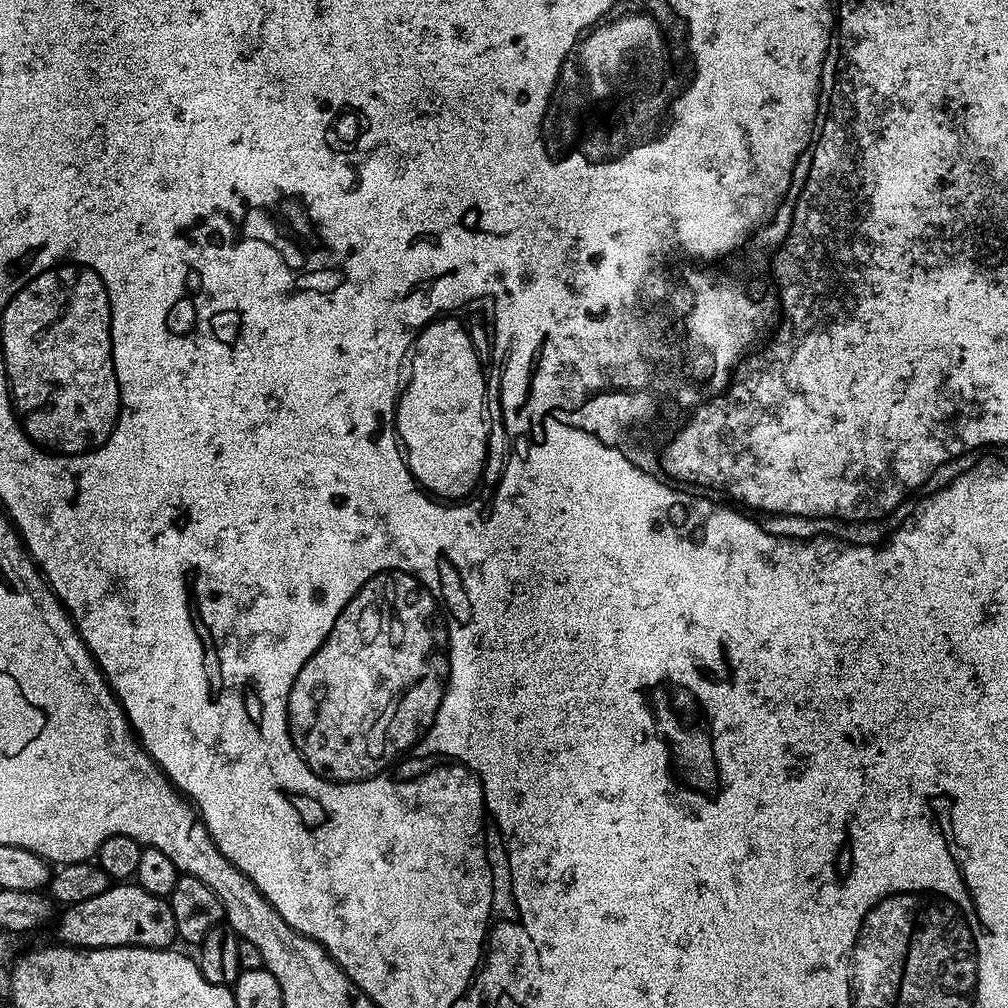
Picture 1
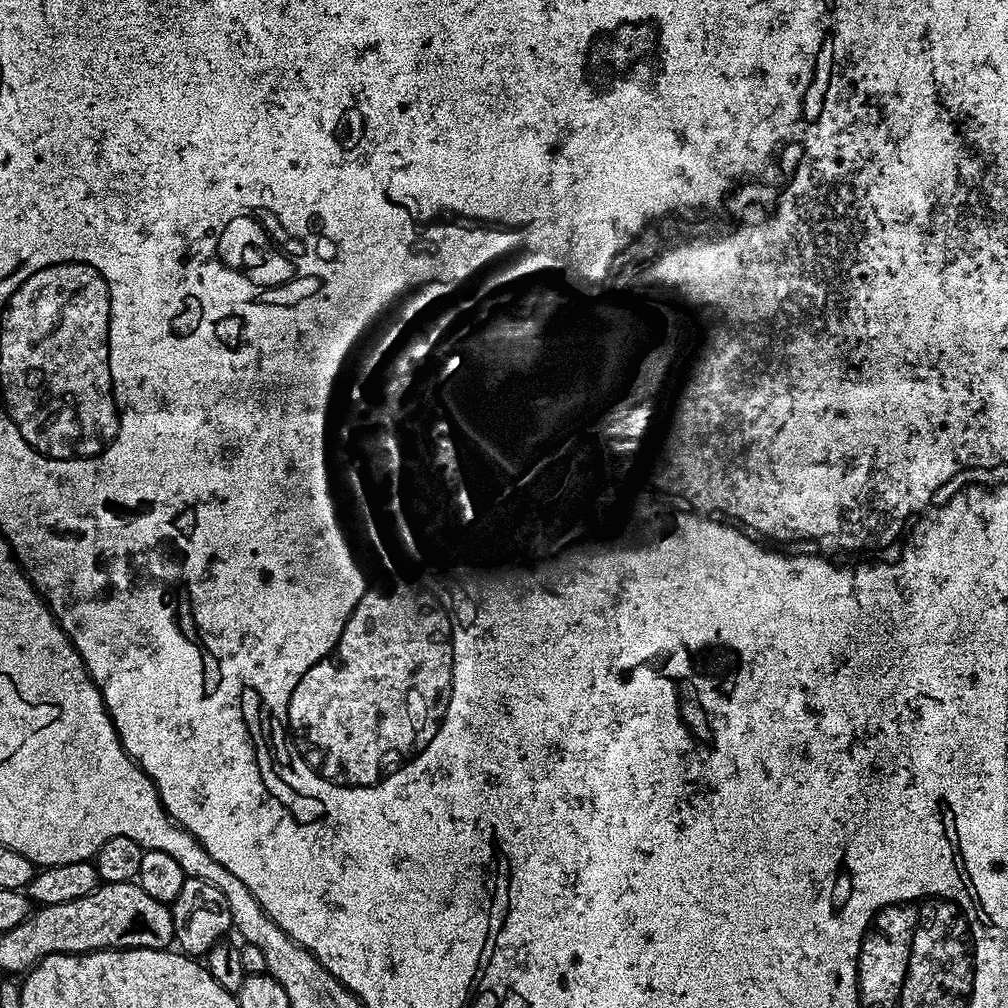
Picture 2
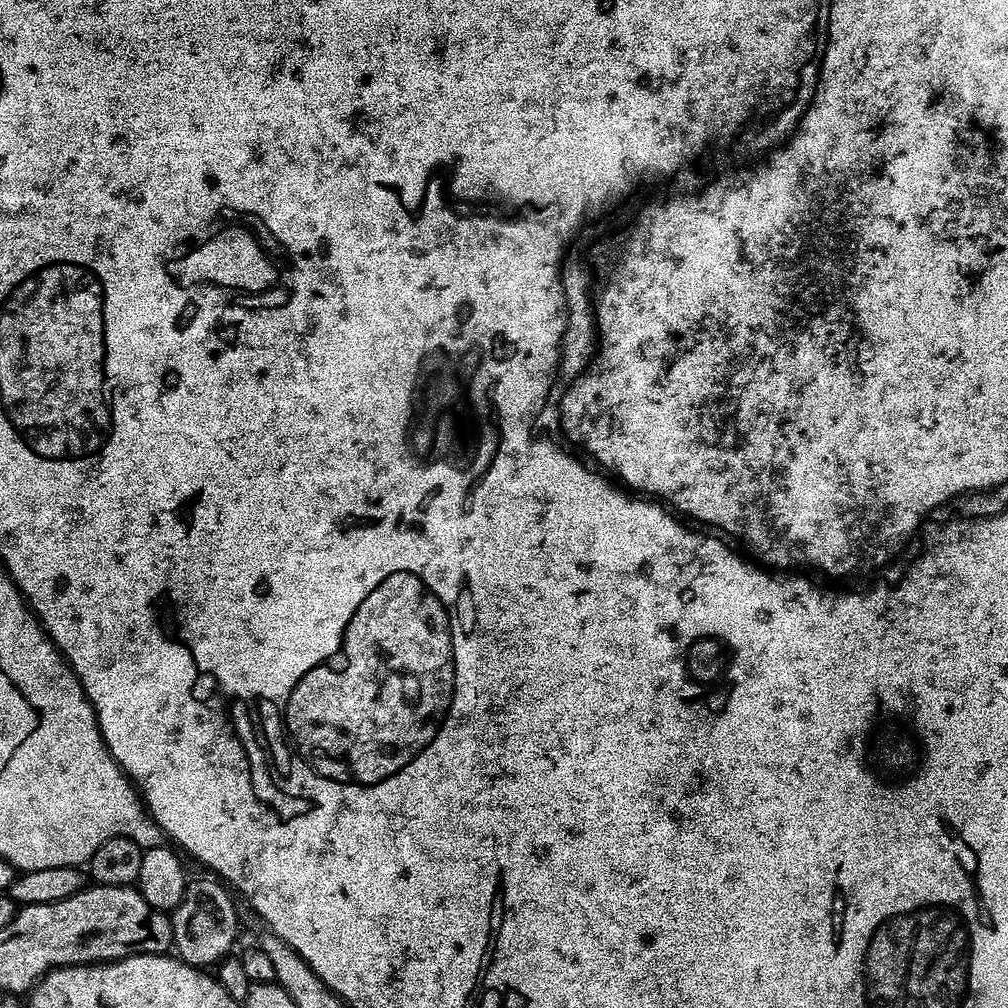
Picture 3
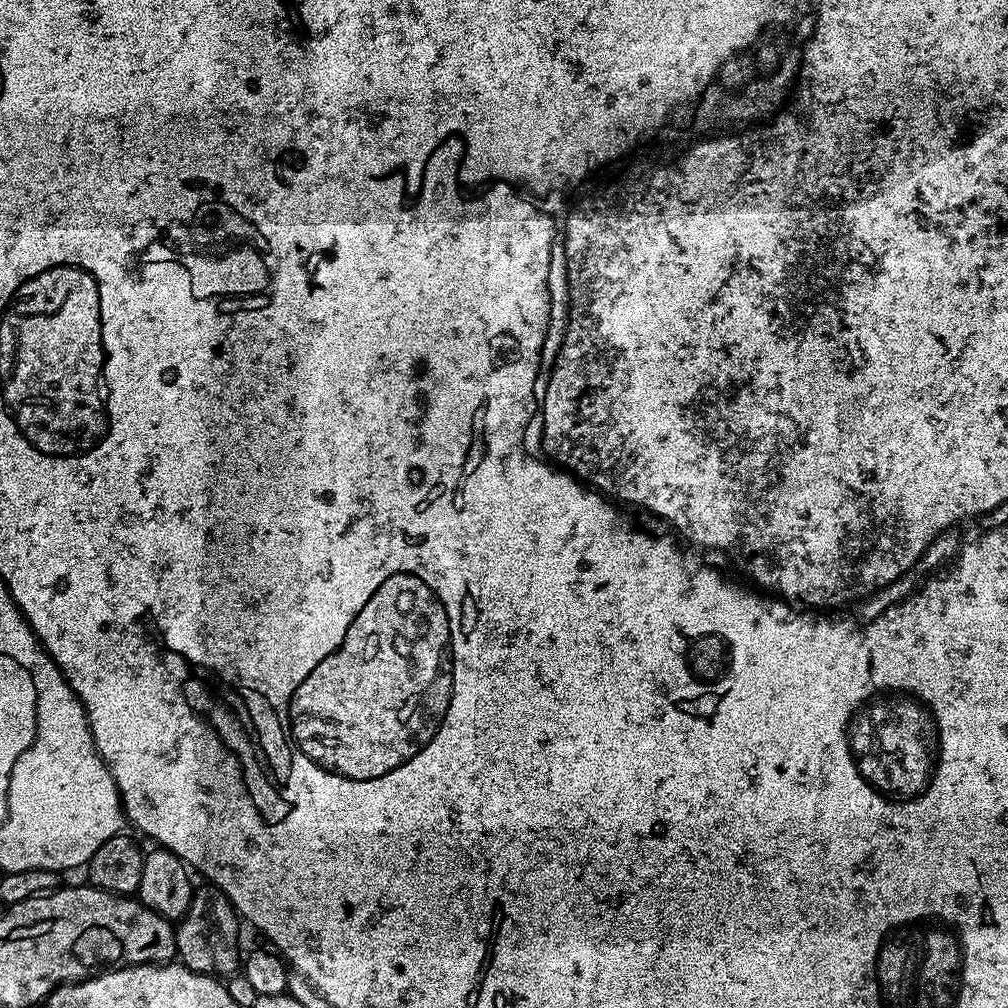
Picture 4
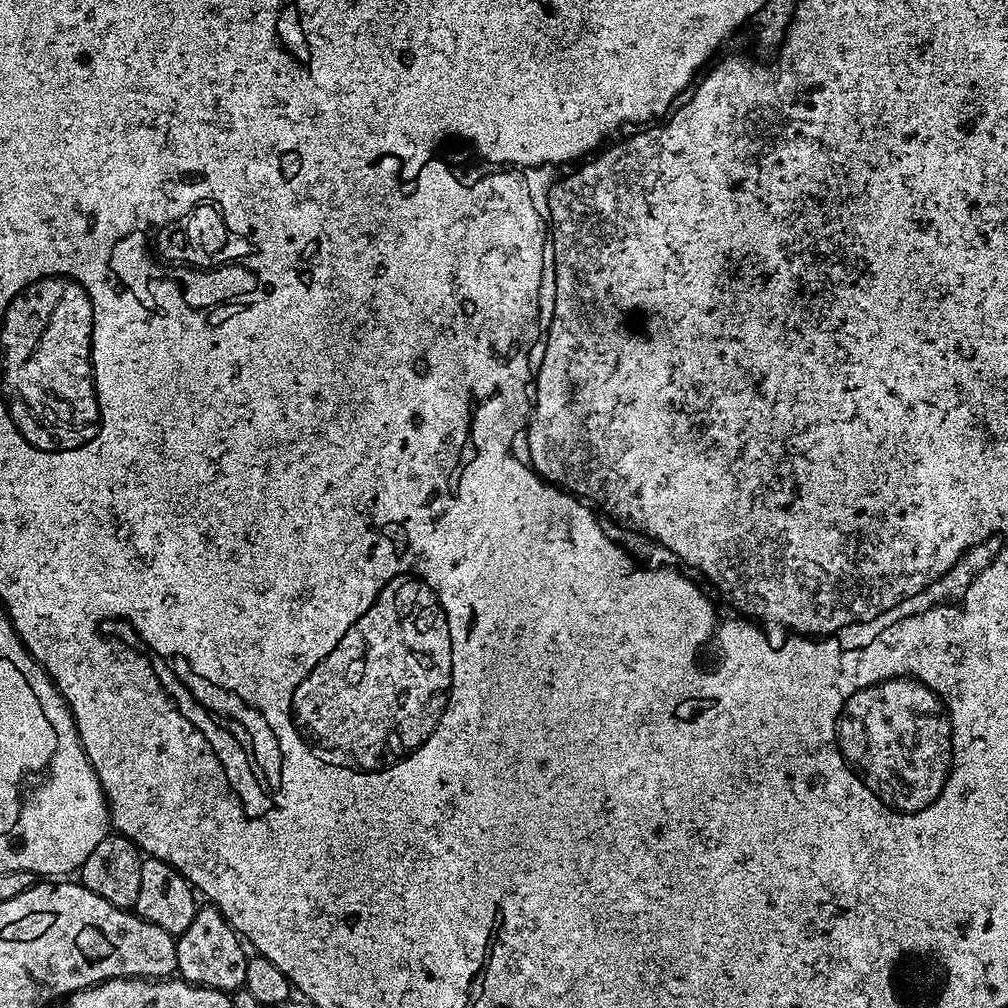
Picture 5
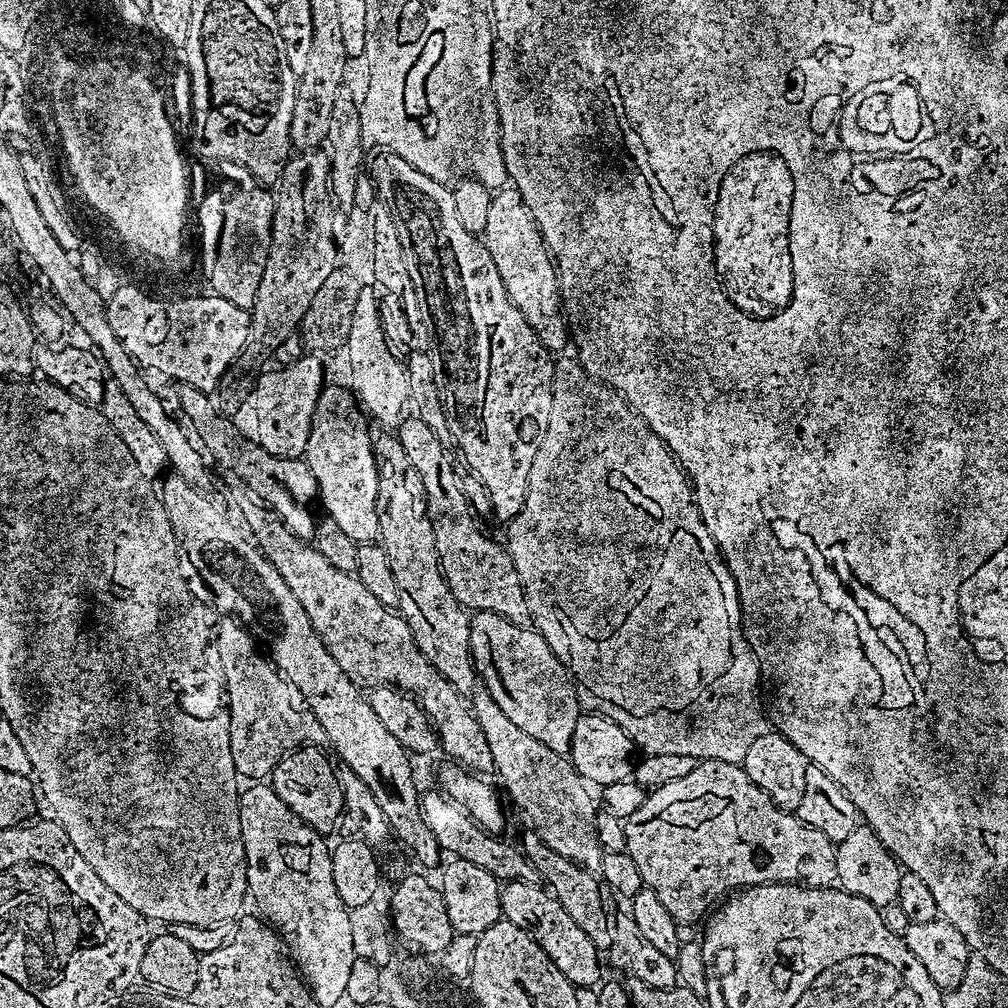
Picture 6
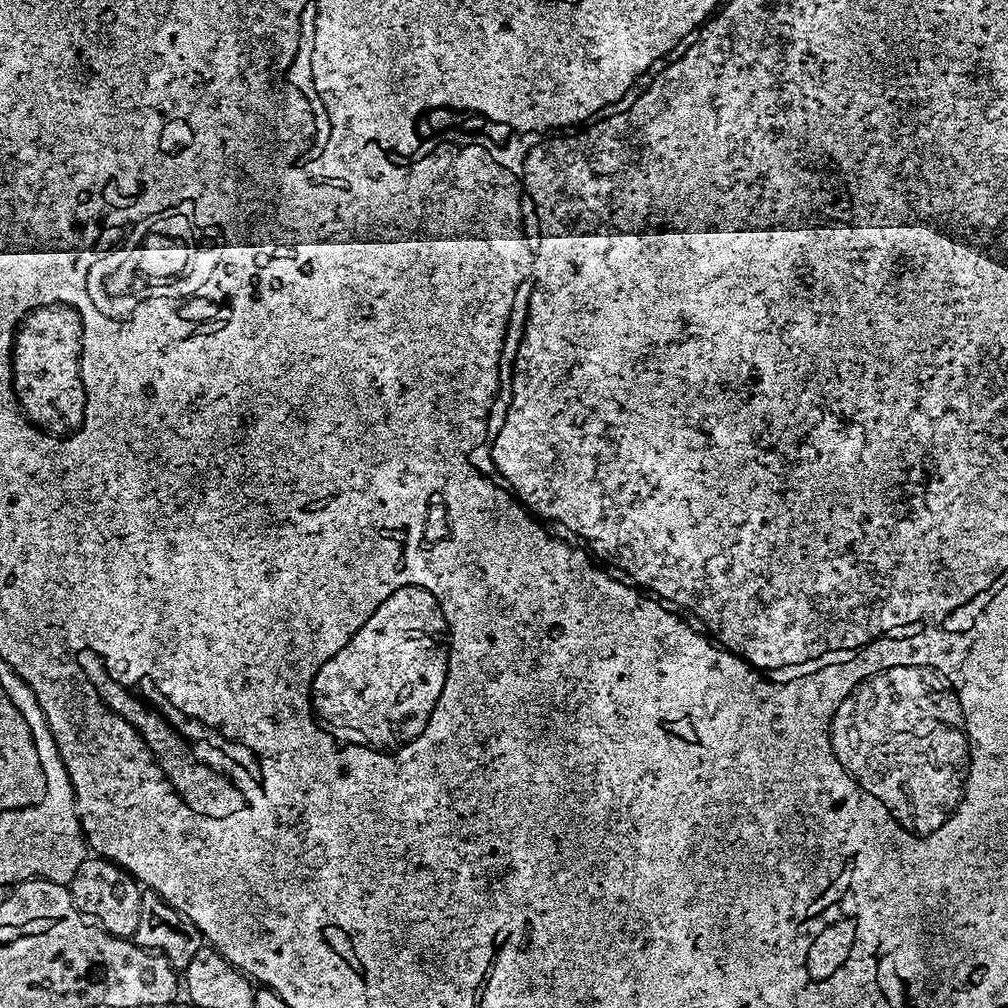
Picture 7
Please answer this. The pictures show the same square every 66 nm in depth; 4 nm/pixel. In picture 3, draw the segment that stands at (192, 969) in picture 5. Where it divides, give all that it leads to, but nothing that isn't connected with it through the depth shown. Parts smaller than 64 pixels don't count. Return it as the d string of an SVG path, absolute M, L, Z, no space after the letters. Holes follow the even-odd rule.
M189 879L182 902L170 916L175 955L201 970L207 969L207 964L218 963L236 940L236 908L228 897L229 889L219 879L208 879L212 880Z

